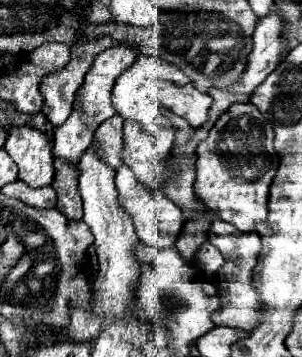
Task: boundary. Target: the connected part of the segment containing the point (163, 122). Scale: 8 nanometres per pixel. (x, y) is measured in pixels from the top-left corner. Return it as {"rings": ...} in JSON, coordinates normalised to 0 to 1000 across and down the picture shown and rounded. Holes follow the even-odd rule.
{"rings":[[[454,157],[440,185],[427,196],[414,196],[374,241],[374,303],[381,303],[381,314],[414,336],[460,342],[507,381],[520,381],[526,364],[566,359],[560,336],[533,325],[533,303],[546,300],[536,300],[533,286],[526,286],[526,252],[533,252],[540,230],[563,230],[526,218],[533,185],[560,185],[560,179],[540,168],[520,168],[507,157]],[[507,255],[520,255],[520,266],[507,263]]]}

